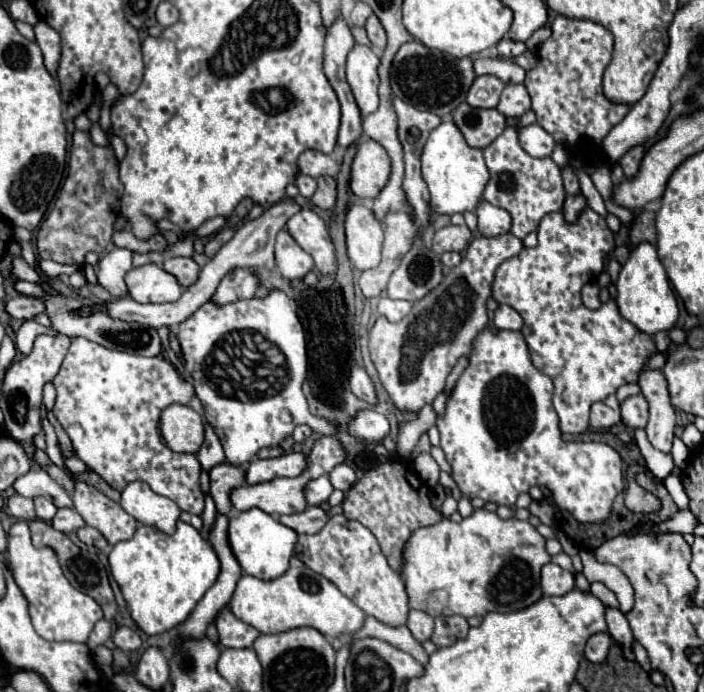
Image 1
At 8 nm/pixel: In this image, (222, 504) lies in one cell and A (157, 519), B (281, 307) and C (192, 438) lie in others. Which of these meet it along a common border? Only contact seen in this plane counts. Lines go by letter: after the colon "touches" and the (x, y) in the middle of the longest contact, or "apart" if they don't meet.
A: apart
B: touches (235, 464)
C: apart

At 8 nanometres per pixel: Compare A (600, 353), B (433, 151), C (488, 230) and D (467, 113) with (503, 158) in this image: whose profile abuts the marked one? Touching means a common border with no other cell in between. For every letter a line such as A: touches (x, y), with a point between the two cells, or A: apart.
A: touches (544, 215)
B: touches (488, 173)
C: touches (501, 208)
D: touches (495, 138)

